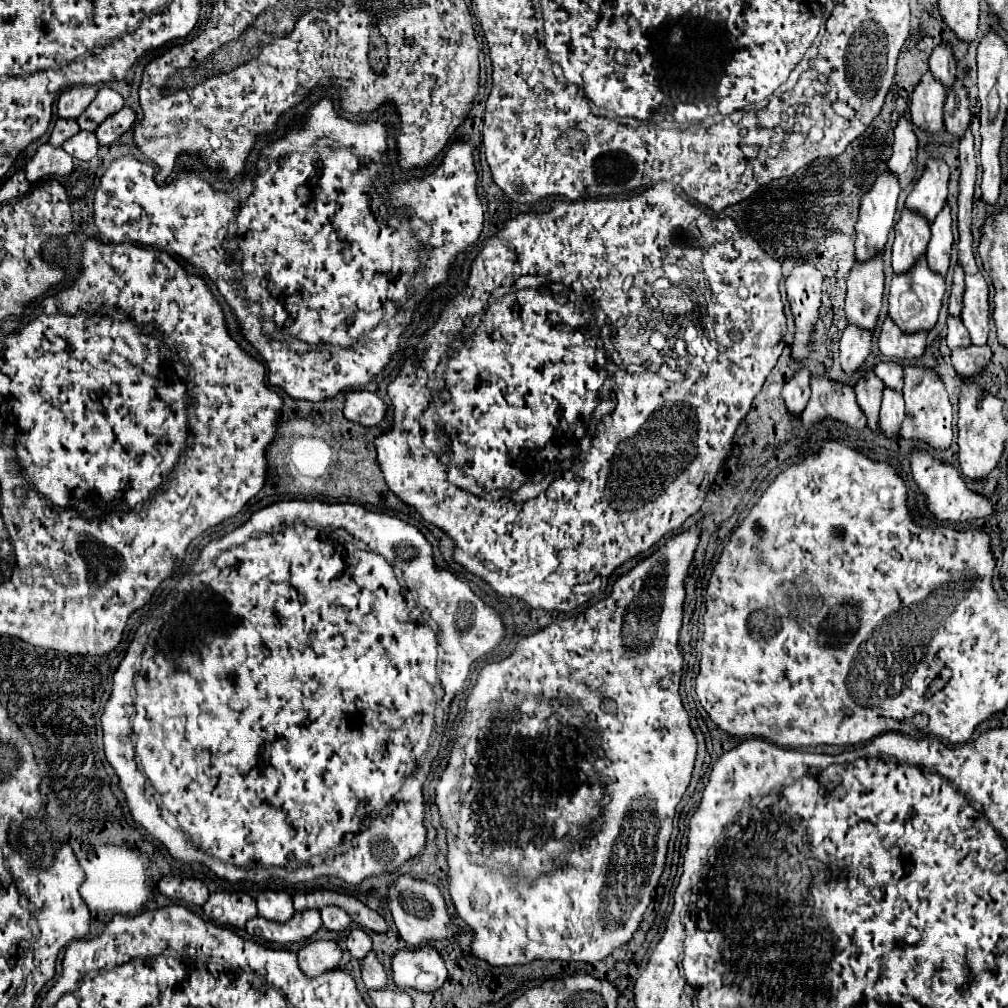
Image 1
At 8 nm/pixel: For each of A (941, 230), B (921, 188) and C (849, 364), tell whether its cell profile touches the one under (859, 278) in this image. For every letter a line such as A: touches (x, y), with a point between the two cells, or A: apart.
A: apart
B: apart
C: touches (860, 327)

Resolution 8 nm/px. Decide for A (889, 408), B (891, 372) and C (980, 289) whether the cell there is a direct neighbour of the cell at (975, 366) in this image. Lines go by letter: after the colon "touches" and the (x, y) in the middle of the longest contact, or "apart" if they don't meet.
A: apart
B: apart
C: touches (979, 344)

